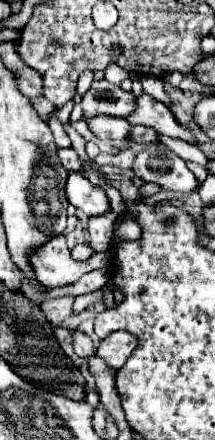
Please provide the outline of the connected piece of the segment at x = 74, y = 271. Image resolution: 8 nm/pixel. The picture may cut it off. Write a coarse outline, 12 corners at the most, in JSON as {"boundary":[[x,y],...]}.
{"boundary":[[65,236],[31,256],[47,288],[73,284],[85,272],[108,268],[109,252],[73,260]]}

